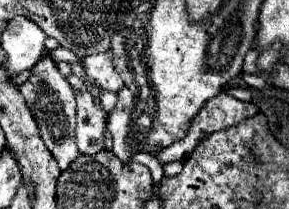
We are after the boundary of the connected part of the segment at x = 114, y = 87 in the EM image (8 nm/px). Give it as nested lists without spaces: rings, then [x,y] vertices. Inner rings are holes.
[[[110,51],[82,57],[82,69],[84,69],[88,79],[82,79],[82,77],[76,77],[76,75],[68,77],[68,83],[72,85],[74,91],[88,91],[90,93],[92,87],[96,85],[98,91],[116,93],[124,85],[122,77],[114,71],[112,53]]]

